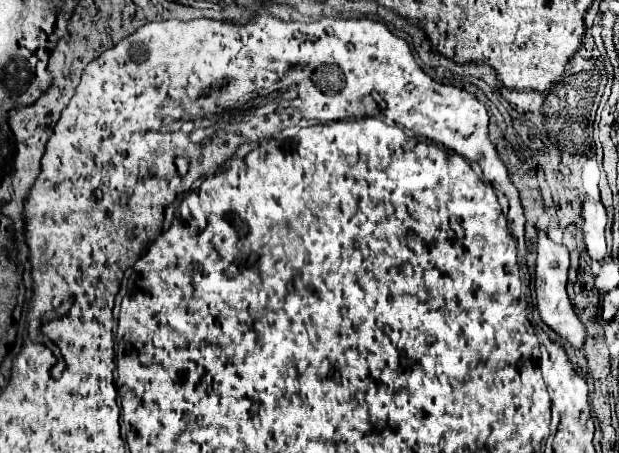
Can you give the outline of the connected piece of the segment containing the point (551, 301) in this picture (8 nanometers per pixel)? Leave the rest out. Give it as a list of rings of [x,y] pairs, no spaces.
[[[537,230],[537,242],[535,242],[535,292],[537,292],[537,308],[545,324],[549,324],[557,334],[567,338],[573,348],[583,348],[585,342],[585,328],[575,316],[575,310],[567,298],[565,284],[567,284],[567,268],[569,268],[569,252],[563,244],[555,244],[547,232]]]

